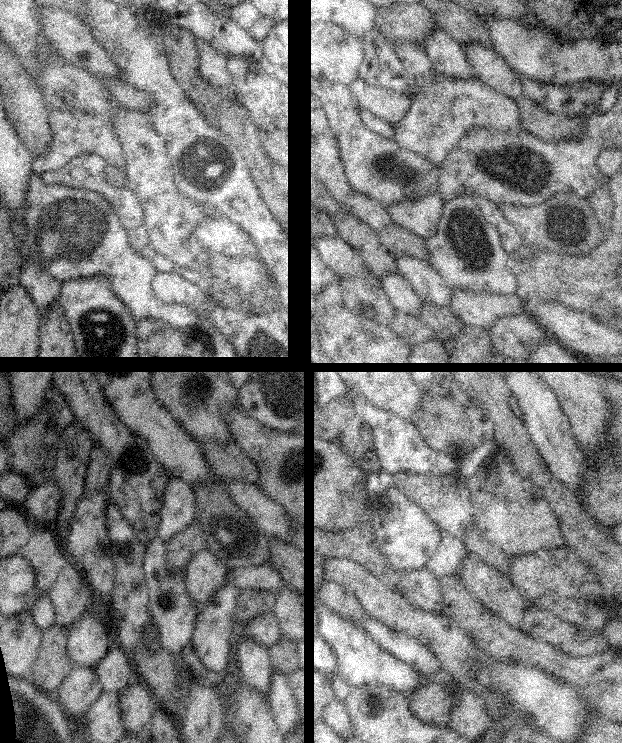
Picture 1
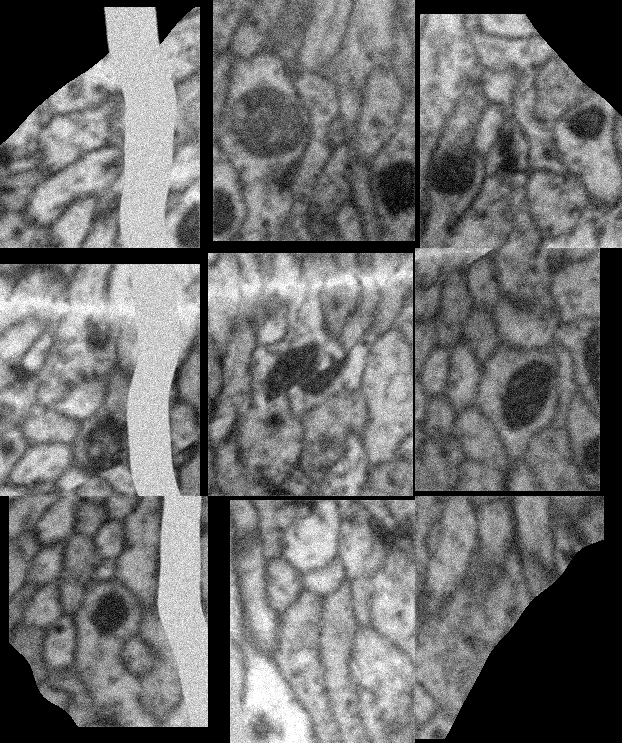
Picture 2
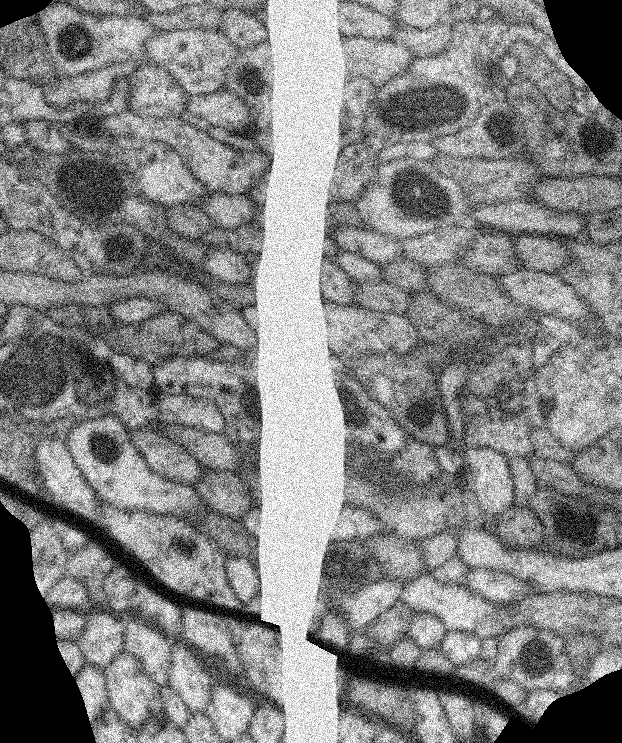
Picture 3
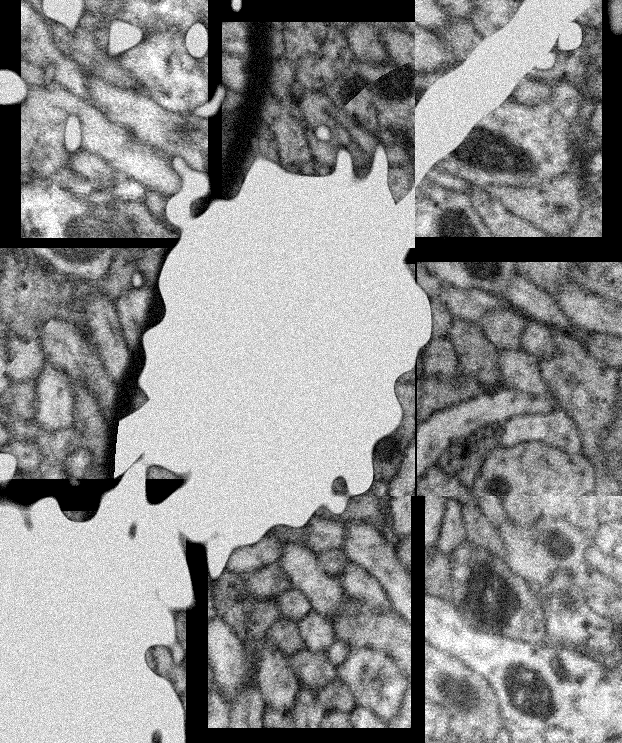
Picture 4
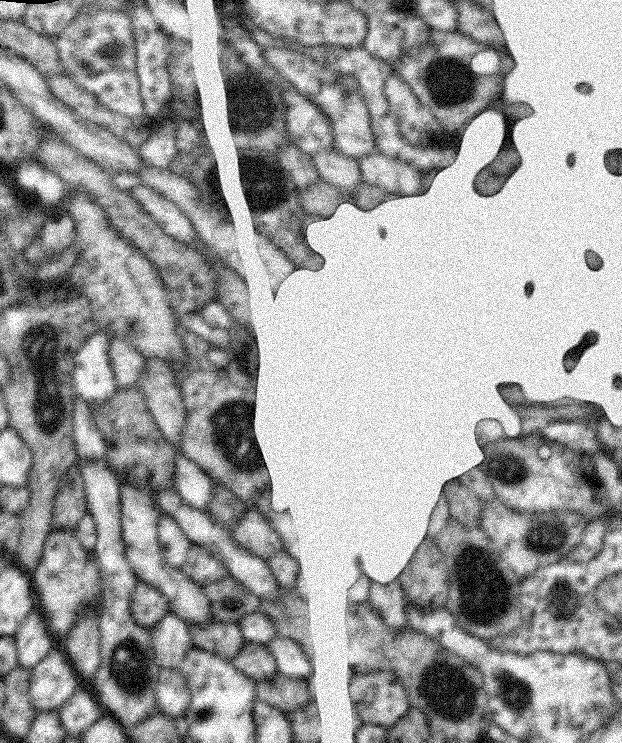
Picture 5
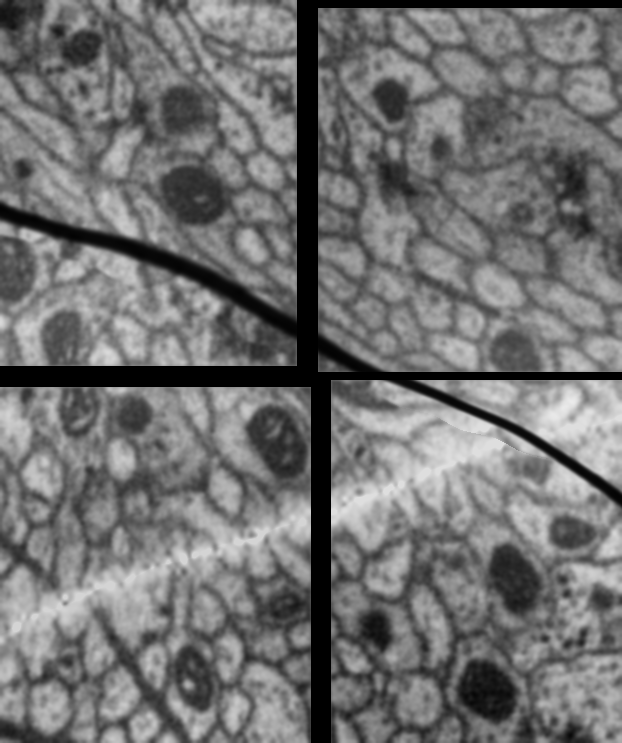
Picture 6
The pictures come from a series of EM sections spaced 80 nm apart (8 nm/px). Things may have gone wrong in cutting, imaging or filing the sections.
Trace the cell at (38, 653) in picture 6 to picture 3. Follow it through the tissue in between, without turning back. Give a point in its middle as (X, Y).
(134, 696)

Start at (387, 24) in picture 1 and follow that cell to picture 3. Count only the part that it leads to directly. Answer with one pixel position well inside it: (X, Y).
(203, 16)

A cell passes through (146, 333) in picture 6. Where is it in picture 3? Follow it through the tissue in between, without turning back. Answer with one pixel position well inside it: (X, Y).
(170, 460)

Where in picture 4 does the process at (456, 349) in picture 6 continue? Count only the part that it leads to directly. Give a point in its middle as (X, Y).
(521, 370)

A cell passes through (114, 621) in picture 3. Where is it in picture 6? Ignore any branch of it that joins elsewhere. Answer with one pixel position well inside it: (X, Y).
(16, 593)

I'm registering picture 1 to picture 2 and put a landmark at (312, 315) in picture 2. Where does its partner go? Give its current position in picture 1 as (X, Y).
(235, 316)

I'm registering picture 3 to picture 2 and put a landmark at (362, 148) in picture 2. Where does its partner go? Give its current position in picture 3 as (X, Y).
(76, 283)

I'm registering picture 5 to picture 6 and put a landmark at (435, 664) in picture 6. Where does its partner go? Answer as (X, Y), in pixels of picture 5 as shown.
(396, 660)

